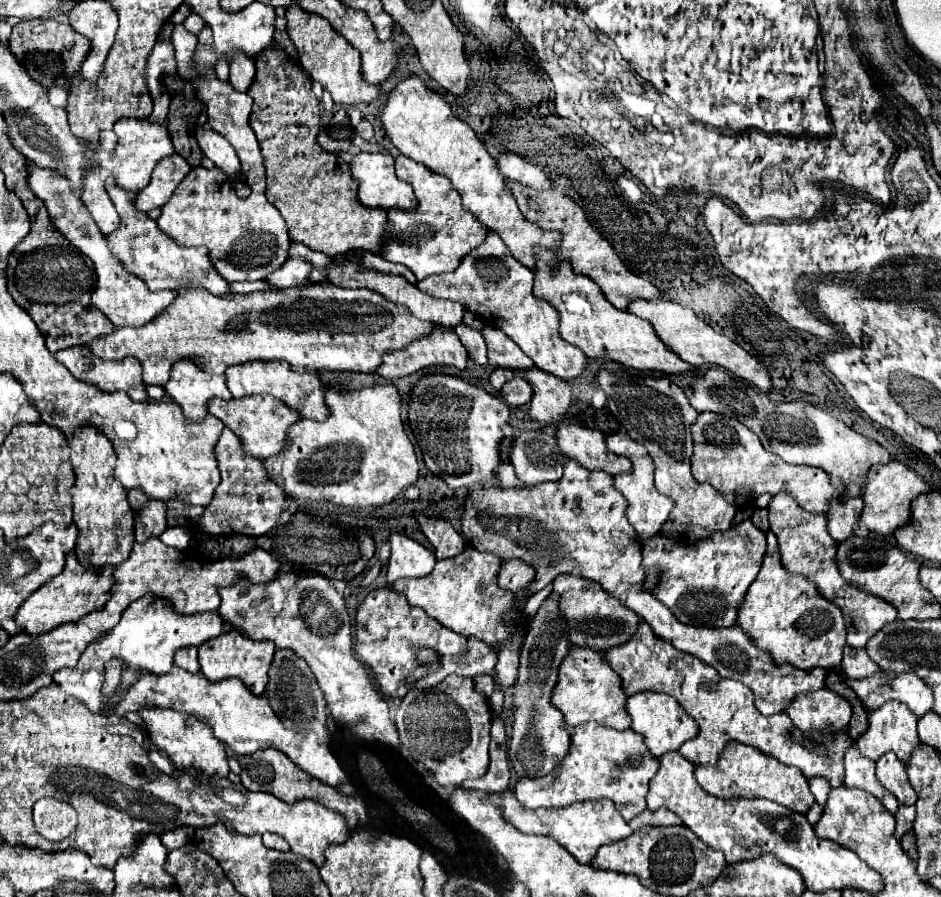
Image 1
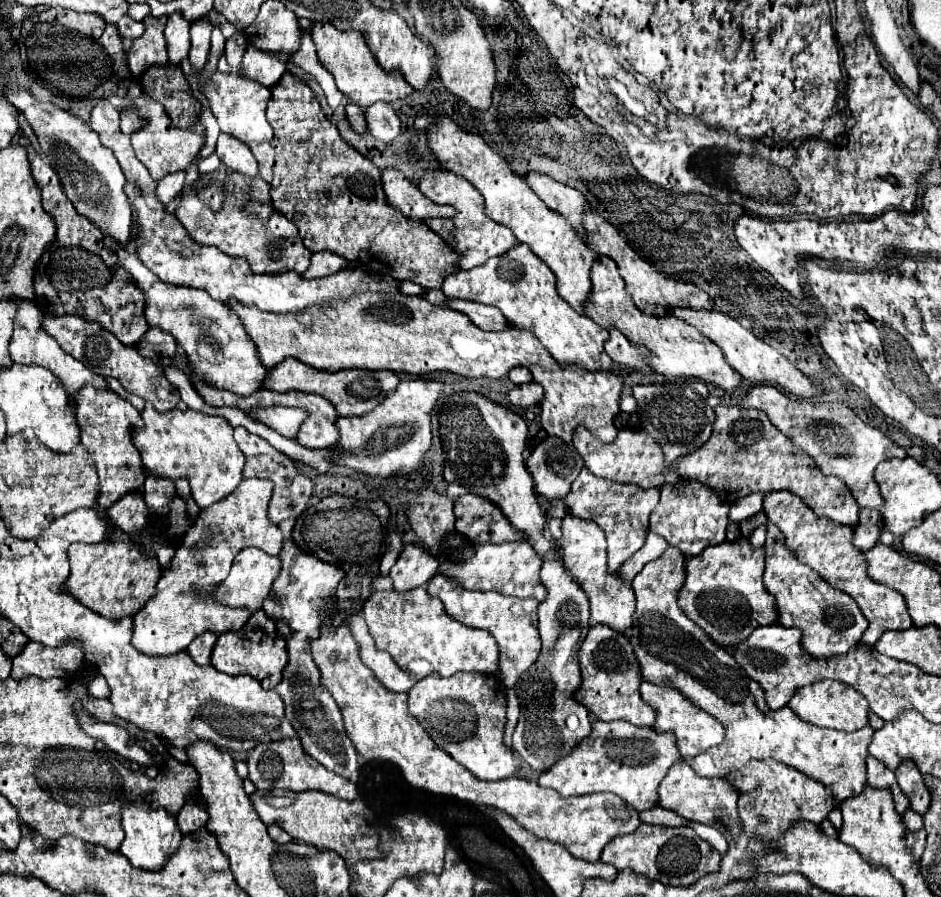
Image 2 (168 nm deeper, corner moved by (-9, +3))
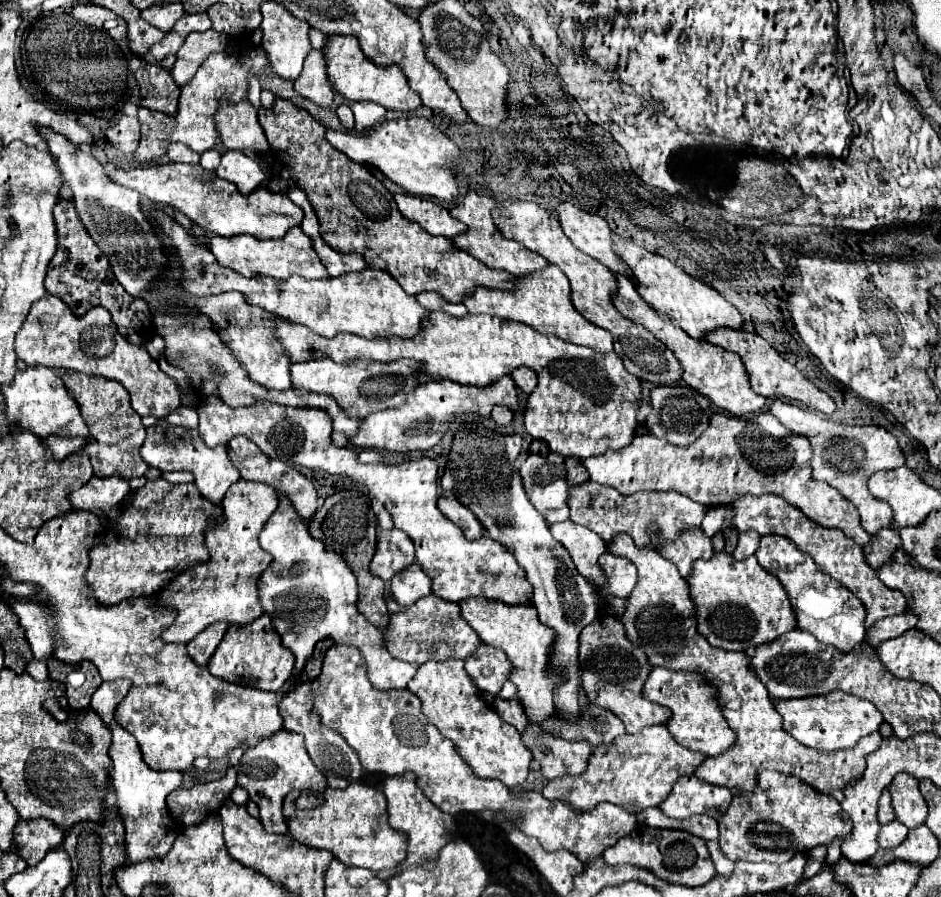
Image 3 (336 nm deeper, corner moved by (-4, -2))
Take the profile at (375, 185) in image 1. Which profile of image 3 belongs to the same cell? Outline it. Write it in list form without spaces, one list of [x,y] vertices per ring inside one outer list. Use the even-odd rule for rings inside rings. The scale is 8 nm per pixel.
[[[394,195],[400,213],[416,223],[420,223],[430,235],[442,235],[452,239],[454,235],[466,231],[466,225],[450,215],[450,211],[428,199],[414,195]]]

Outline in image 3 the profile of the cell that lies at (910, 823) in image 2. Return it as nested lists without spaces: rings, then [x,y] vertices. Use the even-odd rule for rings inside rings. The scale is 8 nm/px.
[[[892,821],[888,825],[882,825],[882,829],[878,833],[878,845],[882,849],[894,849],[906,839],[906,835],[908,835],[908,829],[902,827],[902,823]]]

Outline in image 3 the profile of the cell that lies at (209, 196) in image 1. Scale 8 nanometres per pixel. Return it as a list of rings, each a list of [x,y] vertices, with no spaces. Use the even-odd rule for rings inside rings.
[[[194,227],[194,233],[198,237],[206,237],[210,241],[210,251],[218,259],[220,265],[230,267],[242,275],[256,275],[256,277],[272,277],[274,281],[288,279],[290,275],[302,275],[306,279],[326,279],[330,277],[326,267],[322,267],[322,261],[318,259],[310,239],[300,227],[292,227],[286,237],[282,239],[254,239],[252,235],[236,235],[236,237],[220,237],[220,235],[208,235],[200,227]]]

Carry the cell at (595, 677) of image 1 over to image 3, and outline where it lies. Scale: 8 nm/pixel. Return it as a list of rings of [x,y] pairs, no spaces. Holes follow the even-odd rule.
[[[600,615],[582,629],[578,661],[582,669],[582,689],[586,691],[588,699],[616,713],[624,721],[628,733],[638,733],[650,725],[668,723],[670,709],[658,703],[650,703],[642,697],[642,687],[652,671],[652,665],[646,659],[646,653],[640,647],[634,647],[630,639],[626,639],[624,627],[618,619]]]

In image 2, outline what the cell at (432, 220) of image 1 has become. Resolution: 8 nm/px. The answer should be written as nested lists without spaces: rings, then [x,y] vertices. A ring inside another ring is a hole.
[[[441,166],[427,168],[423,178],[419,178],[417,184],[423,192],[427,192],[427,198],[431,198],[437,204],[451,204],[457,214],[453,218],[429,218],[425,220],[427,226],[437,232],[441,238],[445,238],[447,246],[459,254],[459,268],[471,270],[473,266],[483,264],[487,258],[497,256],[507,252],[511,246],[517,244],[517,238],[507,226],[501,226],[493,222],[485,212],[483,212],[483,196],[477,192],[473,184],[469,184],[465,178],[453,174],[451,170],[445,170]]]

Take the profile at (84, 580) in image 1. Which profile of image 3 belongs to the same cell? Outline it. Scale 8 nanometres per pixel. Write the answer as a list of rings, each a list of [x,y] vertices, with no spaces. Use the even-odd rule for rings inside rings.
[[[160,477],[148,481],[148,485],[150,487],[134,491],[132,503],[122,513],[118,527],[90,551],[86,581],[92,597],[102,605],[116,605],[132,597],[150,597],[178,575],[178,571],[186,571],[186,567],[204,563],[210,557],[204,545],[206,523],[210,523],[222,507],[202,499],[194,483],[172,485]]]

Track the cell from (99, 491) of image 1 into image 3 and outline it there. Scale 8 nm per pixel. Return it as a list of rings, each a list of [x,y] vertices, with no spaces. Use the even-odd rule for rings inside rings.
[[[66,371],[60,377],[64,379],[64,385],[68,387],[70,395],[78,401],[82,417],[90,429],[92,441],[88,445],[88,453],[94,473],[98,477],[120,475],[126,481],[144,475],[148,471],[148,465],[140,457],[140,447],[146,437],[146,427],[142,425],[142,417],[132,409],[130,395],[122,387],[122,383],[78,371]]]

